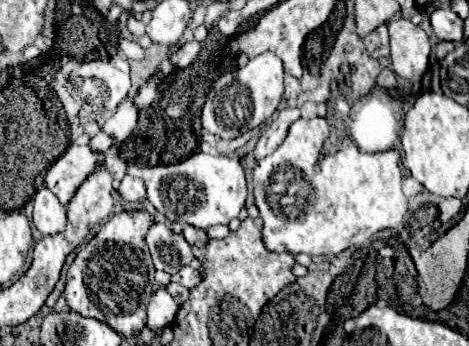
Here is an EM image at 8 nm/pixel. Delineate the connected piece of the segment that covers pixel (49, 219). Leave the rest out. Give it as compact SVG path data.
M46 187L40 189L34 195L34 217L32 223L42 235L56 235L64 231L68 217L66 217L66 205L62 205L52 191Z

